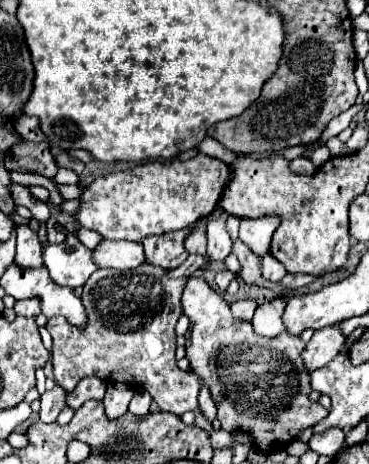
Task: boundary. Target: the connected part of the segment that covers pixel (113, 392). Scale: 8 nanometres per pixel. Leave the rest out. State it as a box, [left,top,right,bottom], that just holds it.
[103,382,135,420]

